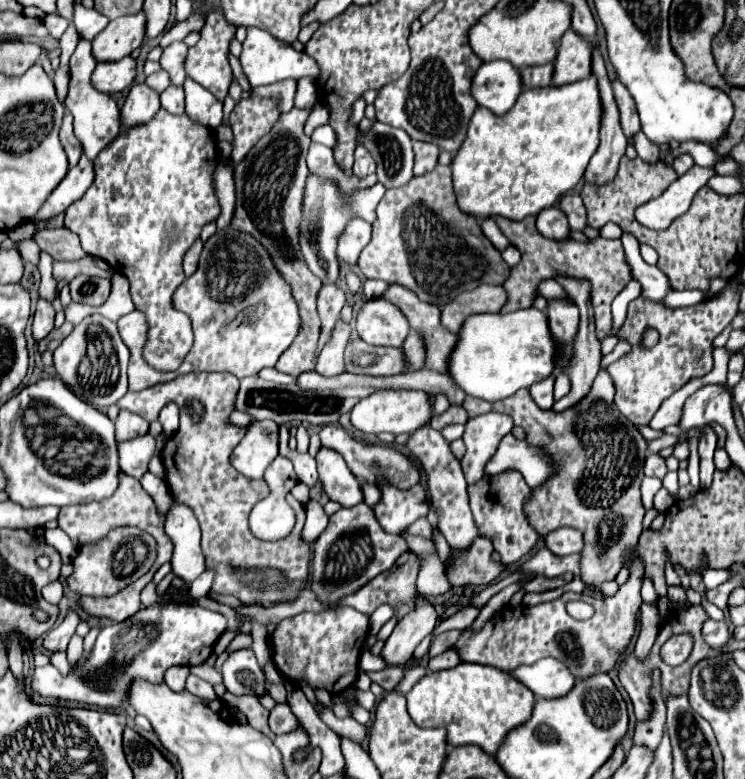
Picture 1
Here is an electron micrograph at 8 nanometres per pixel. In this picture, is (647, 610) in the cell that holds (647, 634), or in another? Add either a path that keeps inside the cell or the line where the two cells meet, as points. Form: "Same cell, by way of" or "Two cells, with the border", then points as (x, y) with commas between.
Same cell, by way of (648, 622)

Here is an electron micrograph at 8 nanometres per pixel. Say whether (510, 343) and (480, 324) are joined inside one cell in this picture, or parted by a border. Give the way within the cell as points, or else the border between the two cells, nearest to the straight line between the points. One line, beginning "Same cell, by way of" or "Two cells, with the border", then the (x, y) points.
Same cell, by way of (497, 332)

